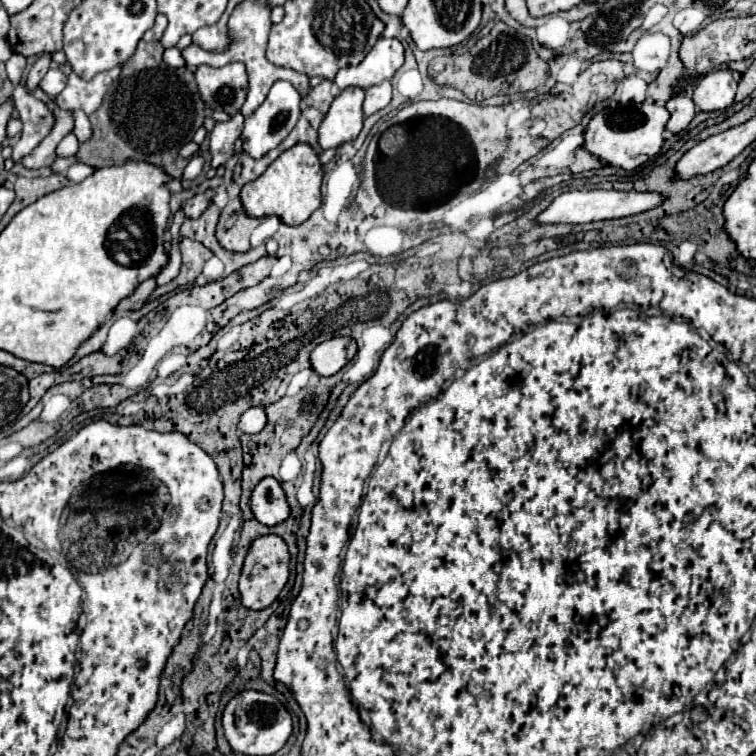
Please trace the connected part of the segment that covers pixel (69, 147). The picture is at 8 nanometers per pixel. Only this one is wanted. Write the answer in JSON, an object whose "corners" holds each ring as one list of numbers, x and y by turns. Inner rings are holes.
{"corners":[[68,134,63,140,60,142,57,147,57,156,59,158,72,156,77,153,79,149,79,141,75,137,74,134]]}

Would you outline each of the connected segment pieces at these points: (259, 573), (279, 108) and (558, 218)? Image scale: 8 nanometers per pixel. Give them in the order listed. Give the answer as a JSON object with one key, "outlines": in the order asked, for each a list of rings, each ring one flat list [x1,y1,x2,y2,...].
{"outlines":[[[267,534,267,536,259,536,257,540,253,540,245,556,245,564,243,564,241,580,239,580,239,592,241,592,241,600,245,608,263,610,275,602,275,598,279,596,279,592,289,580,289,558,291,556,289,556,289,550,283,538,275,534]],[[275,82,265,98,265,102,251,114,245,118,245,130,241,134,243,140,243,150,251,156,251,158,261,158,263,154,267,154,269,150,273,150,283,138,289,136,289,132,295,128,297,118,301,114,301,94,289,84,289,82]],[[569,190,557,196,539,216,537,224,585,224,607,218,623,218,659,206,663,198,655,192,617,192,617,190]]]}

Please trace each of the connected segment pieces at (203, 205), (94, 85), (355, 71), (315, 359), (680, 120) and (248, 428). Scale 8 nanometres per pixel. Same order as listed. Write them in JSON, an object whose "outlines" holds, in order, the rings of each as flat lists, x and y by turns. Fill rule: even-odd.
{"outlines":[[[208,189,203,194,195,194,193,198,189,198,185,204,183,204,183,212,185,212,185,216,187,218,197,218,197,216,201,216,205,210,207,210,207,206,211,204,211,196,215,195,215,191,213,189]],[[119,66,107,72,97,74,93,80,85,82,77,74,69,76,69,82,65,90,57,96,57,104,65,110,83,110,87,114,95,112,101,106,101,100,111,84,111,78,115,80,119,76]],[[381,38,357,68,341,68,335,76,339,90,349,86,369,88,391,80,403,64,403,44,397,38]],[[337,336,313,348,311,366,319,376,333,376,355,356,355,352,357,344,353,338]],[[677,94,667,102,667,110,671,114,669,122,667,122,667,130,677,134,681,130,685,130,689,126,689,122,693,120,693,116,697,114,695,102,687,96,687,94]],[[249,408,239,418,239,430,245,434,257,434,265,426,265,412,263,408]]]}

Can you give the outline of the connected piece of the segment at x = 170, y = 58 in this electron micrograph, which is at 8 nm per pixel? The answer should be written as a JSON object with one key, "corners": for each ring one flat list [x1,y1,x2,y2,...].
{"corners":[[167,48,165,54,163,54,163,60,165,60,171,68,181,68,181,66,185,64,185,60,183,60,179,48]]}

